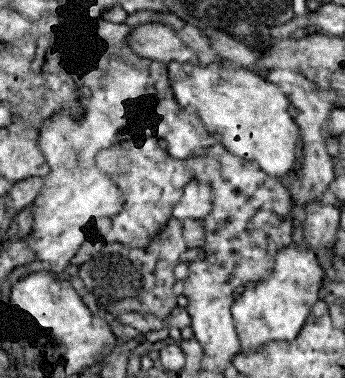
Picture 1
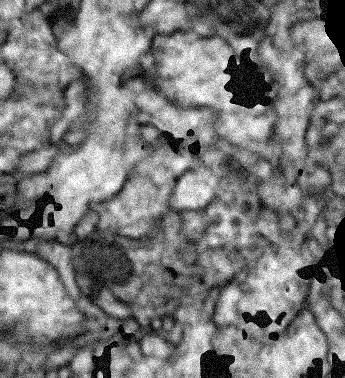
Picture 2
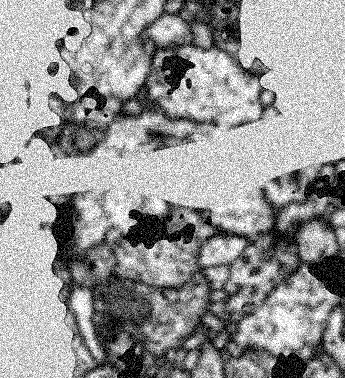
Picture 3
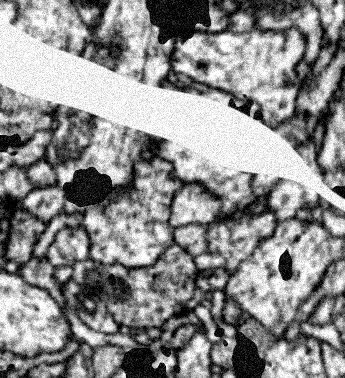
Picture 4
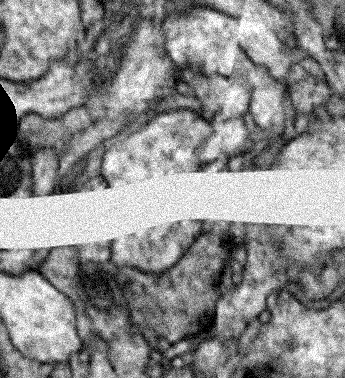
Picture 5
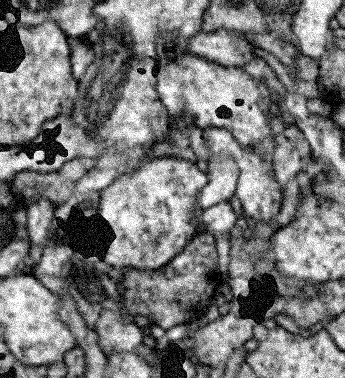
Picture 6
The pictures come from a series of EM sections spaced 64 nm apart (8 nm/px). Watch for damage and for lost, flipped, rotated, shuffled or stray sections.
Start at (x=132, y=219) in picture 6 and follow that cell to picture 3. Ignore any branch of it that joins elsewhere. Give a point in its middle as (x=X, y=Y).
(x=163, y=264)

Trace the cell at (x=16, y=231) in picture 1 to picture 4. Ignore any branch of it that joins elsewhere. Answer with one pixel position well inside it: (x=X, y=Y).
(x=45, y=204)

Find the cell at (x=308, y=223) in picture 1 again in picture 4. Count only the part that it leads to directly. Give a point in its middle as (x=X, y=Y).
(x=296, y=192)

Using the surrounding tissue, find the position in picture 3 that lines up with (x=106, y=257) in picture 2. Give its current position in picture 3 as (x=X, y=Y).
(x=123, y=301)

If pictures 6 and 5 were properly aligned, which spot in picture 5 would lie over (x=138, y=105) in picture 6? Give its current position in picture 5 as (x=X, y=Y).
(x=146, y=65)

